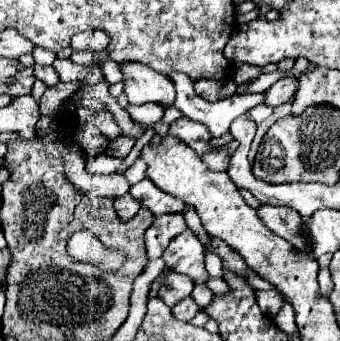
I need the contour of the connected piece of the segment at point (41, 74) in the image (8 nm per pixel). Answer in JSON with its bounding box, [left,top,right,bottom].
[33,64,59,86]

